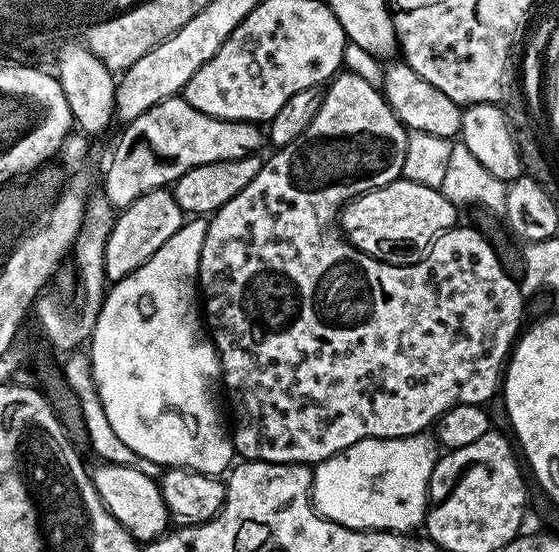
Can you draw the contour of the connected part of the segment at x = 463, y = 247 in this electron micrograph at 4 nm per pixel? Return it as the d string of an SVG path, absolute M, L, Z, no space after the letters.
M340 71L326 85L323 101L313 122L309 122L309 126L305 126L303 133L293 142L272 151L272 156L263 160L257 178L253 178L253 182L249 182L241 194L229 198L225 206L211 213L207 220L199 263L201 308L205 313L210 339L219 356L221 384L228 388L227 396L231 399L229 416L233 421L233 443L236 453L243 460L314 466L362 440L388 440L426 433L430 429L427 427L430 424L432 427L449 409L456 408L458 404L486 405L500 391L509 353L521 332L519 323L523 320L523 308L525 312L525 293L520 281L501 266L497 254L493 254L493 246L489 246L478 228L450 228L448 232L441 233L425 255L414 264L387 264L384 260L357 251L337 223L341 210L355 197L392 184L402 177L407 133L408 129L393 114L387 99L376 85L365 82L365 78L352 72Z

